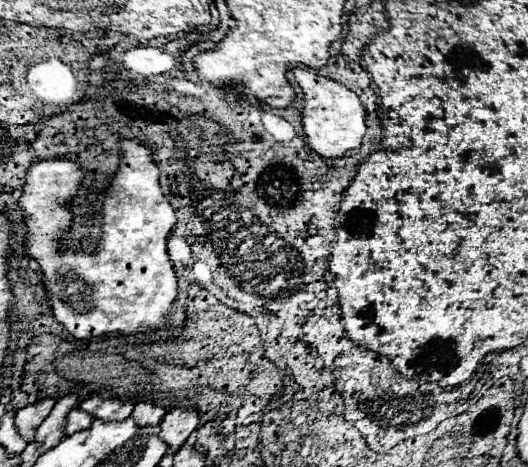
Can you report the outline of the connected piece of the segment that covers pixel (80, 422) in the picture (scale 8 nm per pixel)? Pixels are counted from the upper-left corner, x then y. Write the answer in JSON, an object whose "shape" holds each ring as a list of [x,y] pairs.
{"shape":[[[75,409],[69,417],[67,417],[67,431],[69,435],[71,433],[77,433],[77,431],[83,431],[83,429],[89,429],[89,425],[93,423],[93,417],[81,409]]]}

